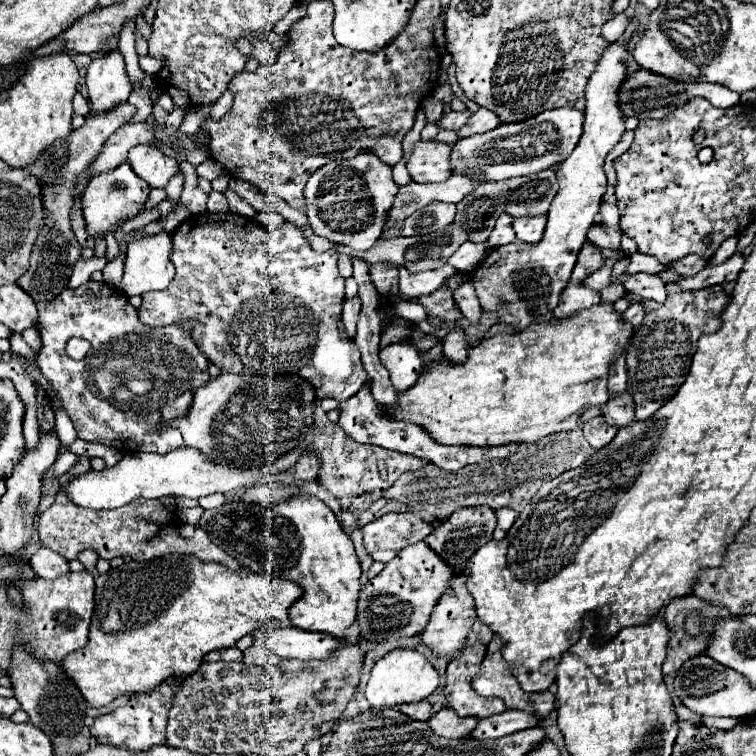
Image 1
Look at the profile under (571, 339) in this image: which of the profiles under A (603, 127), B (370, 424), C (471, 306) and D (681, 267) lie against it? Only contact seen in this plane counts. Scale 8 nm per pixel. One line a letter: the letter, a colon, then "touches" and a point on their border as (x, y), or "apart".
A: touches (534, 323)
B: touches (438, 441)
C: apart
D: apart

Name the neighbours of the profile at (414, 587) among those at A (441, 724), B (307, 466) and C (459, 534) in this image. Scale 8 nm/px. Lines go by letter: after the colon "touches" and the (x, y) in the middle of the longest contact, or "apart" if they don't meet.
A: apart
B: apart
C: touches (439, 556)

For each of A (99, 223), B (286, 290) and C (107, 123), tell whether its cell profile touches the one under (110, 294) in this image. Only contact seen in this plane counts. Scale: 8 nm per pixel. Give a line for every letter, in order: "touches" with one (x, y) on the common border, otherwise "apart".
A: apart
B: touches (153, 327)
C: touches (53, 298)

